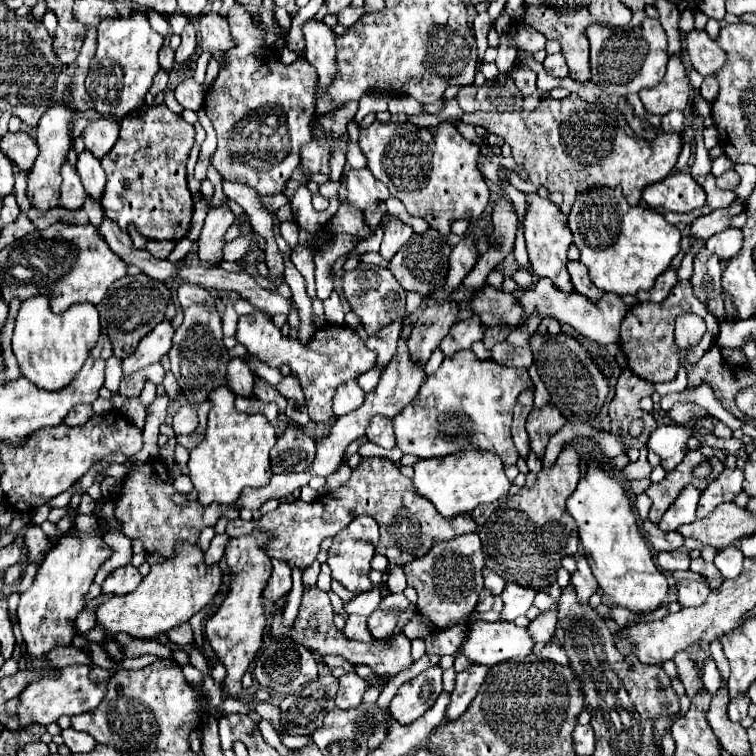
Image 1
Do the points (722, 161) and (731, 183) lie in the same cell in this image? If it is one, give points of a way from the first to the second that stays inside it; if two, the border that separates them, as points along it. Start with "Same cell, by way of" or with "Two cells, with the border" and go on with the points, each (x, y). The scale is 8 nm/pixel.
Two cells, with the border (716, 178), (721, 176), (723, 172), (727, 172), (727, 170), (734, 169)

